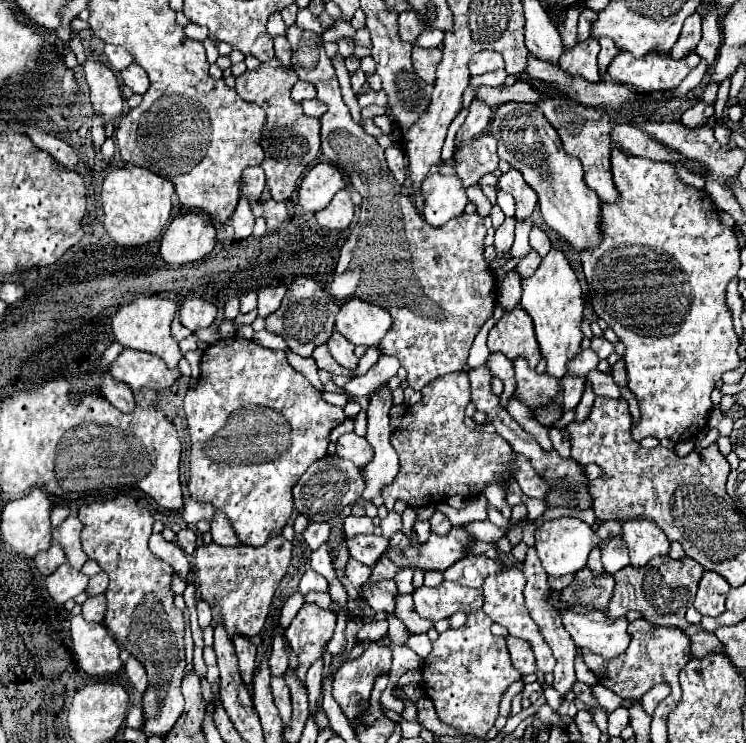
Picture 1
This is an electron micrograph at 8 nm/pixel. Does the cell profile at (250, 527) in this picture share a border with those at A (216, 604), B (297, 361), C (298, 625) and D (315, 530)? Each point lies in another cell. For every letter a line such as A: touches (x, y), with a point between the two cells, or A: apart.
A: touches (262, 545)
B: touches (301, 373)
C: apart
D: apart

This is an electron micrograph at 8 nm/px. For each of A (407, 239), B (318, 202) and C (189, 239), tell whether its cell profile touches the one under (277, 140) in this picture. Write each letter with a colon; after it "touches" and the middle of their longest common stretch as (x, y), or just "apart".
A: touches (319, 134)
B: touches (300, 179)
C: apart

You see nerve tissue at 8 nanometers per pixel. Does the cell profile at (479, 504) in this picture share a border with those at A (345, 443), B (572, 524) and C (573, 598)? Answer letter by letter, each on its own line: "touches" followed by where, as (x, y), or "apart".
A: apart
B: apart
C: apart

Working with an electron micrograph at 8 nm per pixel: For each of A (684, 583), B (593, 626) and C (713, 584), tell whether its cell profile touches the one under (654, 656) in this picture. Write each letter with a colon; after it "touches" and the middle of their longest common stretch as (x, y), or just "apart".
A: touches (672, 627)
B: touches (613, 656)
C: apart

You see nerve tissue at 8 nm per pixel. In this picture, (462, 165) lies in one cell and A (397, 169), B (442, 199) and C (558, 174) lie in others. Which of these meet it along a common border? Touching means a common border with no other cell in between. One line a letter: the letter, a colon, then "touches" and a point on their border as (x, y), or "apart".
A: apart
B: touches (460, 180)
C: touches (496, 143)

